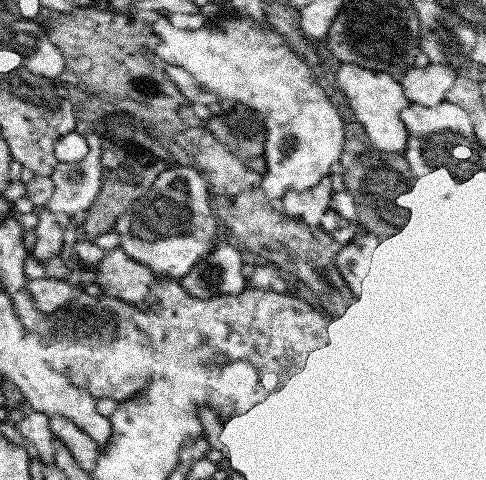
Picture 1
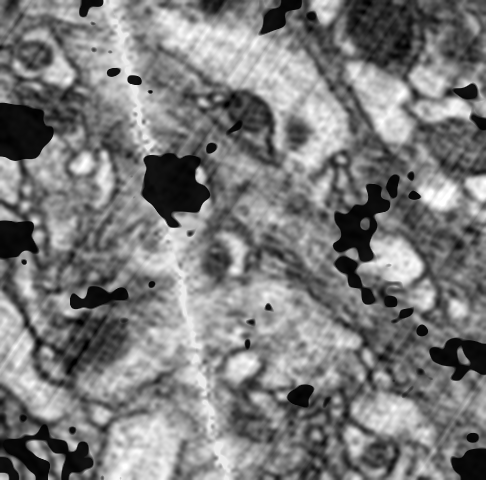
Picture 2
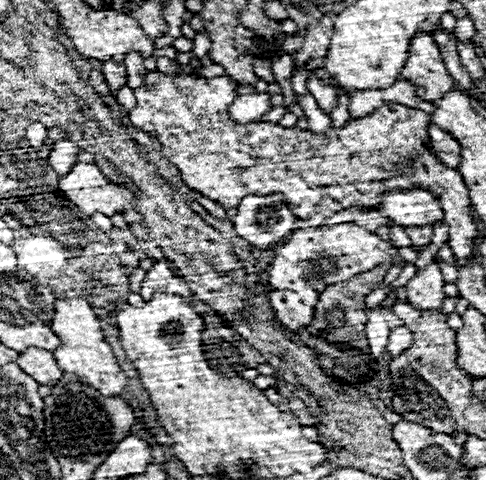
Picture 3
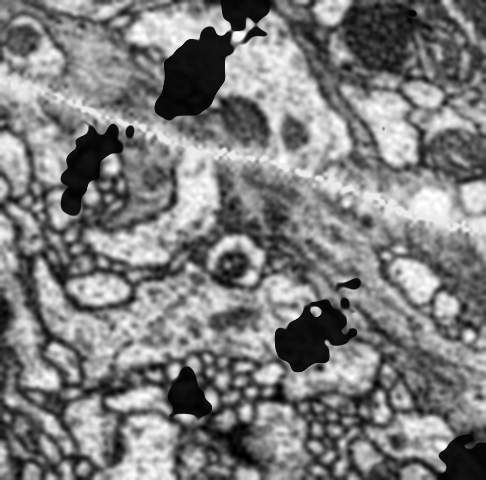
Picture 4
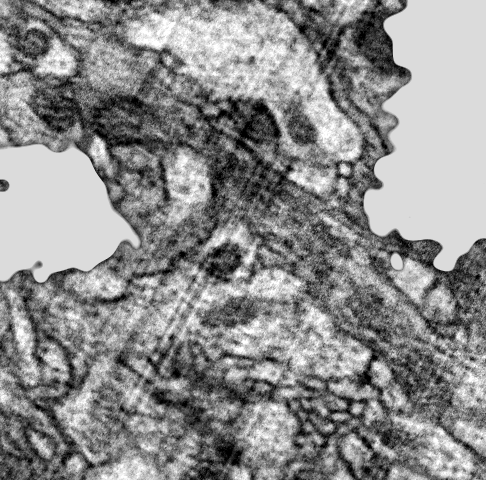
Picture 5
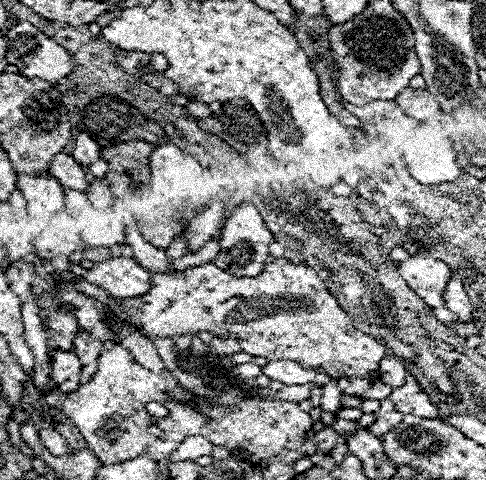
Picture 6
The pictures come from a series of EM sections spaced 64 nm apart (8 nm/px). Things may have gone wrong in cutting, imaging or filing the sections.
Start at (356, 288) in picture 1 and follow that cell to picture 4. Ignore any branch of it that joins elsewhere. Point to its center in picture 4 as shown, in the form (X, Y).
(419, 282)

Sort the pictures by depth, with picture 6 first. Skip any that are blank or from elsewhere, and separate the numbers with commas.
6, 5, 4, 3, 2, 1

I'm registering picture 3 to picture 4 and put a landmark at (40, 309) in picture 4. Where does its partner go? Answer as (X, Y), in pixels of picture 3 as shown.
(461, 196)

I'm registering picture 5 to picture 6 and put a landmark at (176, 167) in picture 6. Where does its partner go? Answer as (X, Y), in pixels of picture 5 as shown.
(187, 162)

